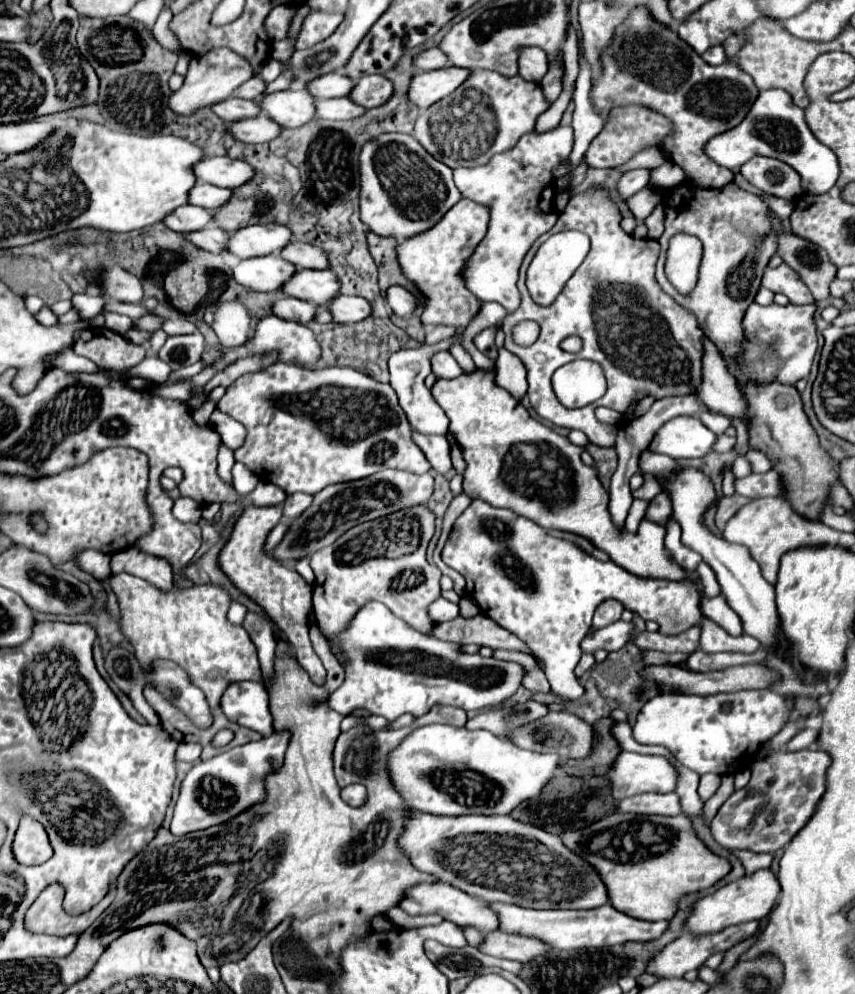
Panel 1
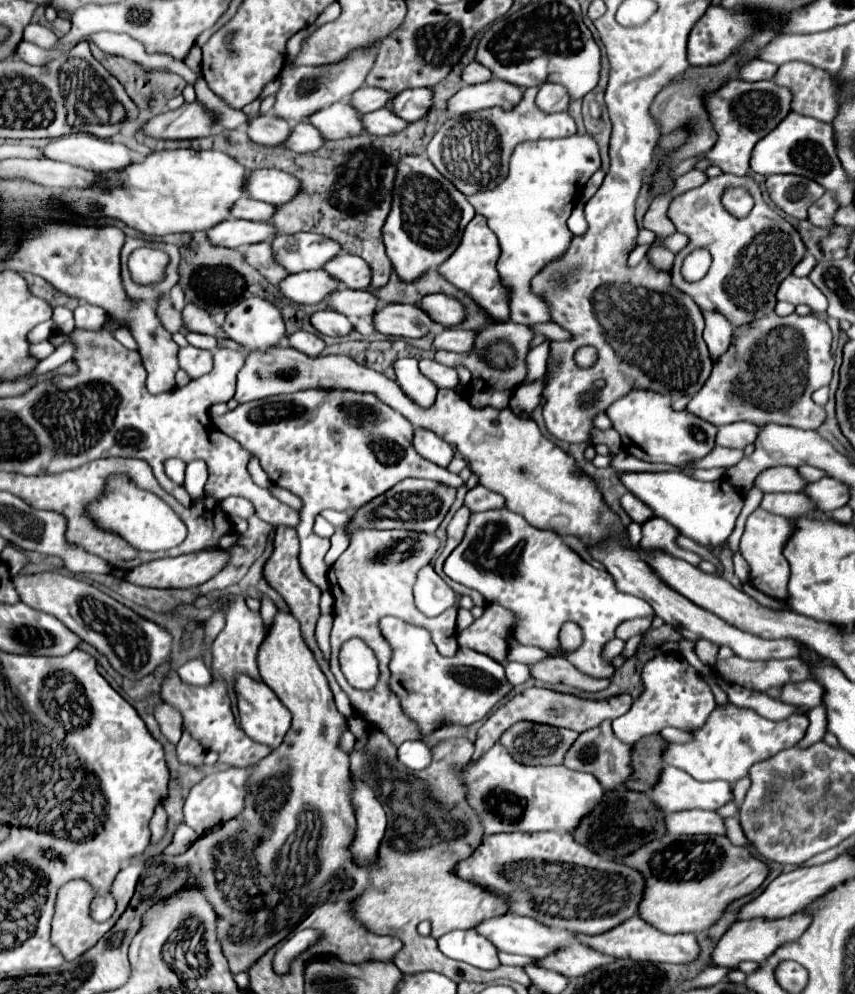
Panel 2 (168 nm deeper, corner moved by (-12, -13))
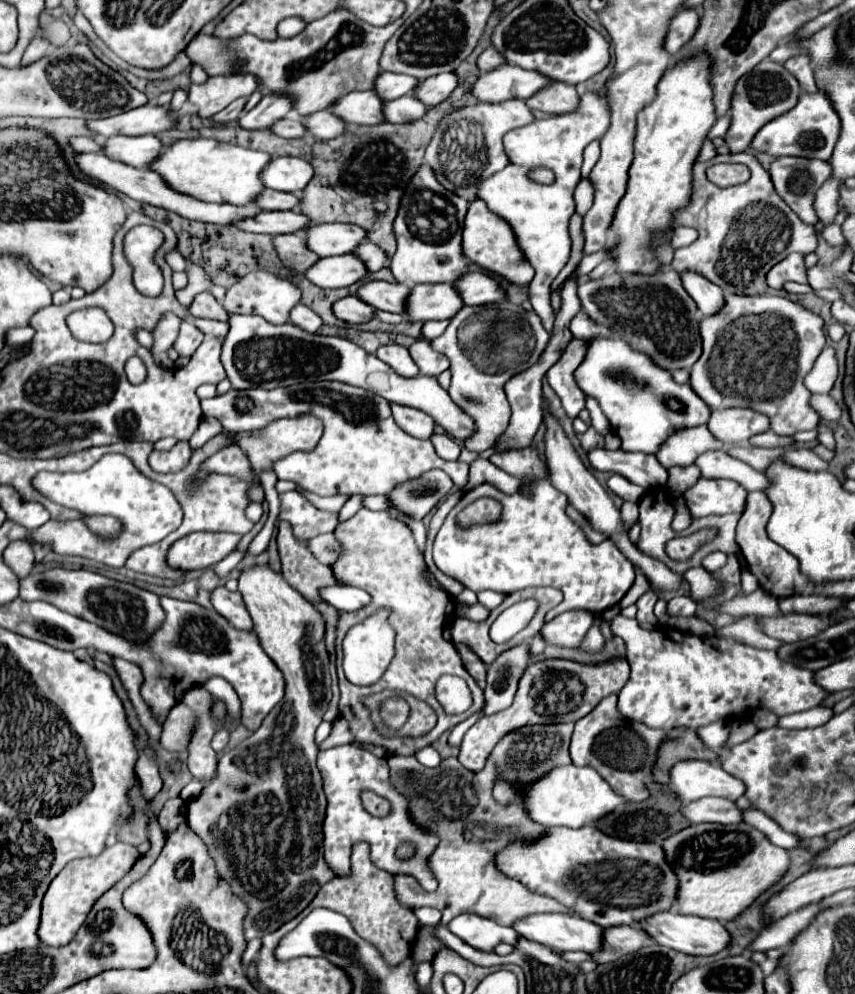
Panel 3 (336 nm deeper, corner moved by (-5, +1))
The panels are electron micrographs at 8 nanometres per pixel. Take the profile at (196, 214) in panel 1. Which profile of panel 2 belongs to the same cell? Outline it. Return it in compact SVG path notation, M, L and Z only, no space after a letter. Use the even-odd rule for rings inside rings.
M224 220L222 224L214 226L210 232L210 242L226 248L244 248L256 242L272 240L278 236L276 226L266 222L250 222L250 220Z

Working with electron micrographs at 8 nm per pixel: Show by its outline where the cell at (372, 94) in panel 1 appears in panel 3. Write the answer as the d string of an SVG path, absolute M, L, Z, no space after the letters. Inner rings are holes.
M437 74L435 78L427 78L415 86L415 98L419 98L425 106L435 106L443 102L457 86L457 76L451 74Z

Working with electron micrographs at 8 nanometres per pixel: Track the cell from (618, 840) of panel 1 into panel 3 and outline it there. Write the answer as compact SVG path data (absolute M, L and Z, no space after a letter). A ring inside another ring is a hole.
M693 824L663 840L661 848L679 882L671 910L719 922L735 918L759 894L773 886L789 866L787 850L777 848L747 824Z

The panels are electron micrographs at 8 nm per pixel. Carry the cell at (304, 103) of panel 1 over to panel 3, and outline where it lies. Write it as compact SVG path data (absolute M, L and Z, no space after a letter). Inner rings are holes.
M351 92L339 98L335 106L331 106L331 112L339 114L347 124L381 124L383 100L375 92Z

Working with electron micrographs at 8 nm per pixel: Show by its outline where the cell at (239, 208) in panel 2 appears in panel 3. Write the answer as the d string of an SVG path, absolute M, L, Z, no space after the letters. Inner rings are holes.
M263 190L259 198L253 202L261 210L293 210L299 204L299 198L289 192L277 192L277 190Z

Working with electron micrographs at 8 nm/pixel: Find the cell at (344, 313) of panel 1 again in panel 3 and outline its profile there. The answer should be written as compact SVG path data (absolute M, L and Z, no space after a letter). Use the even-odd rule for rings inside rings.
M419 284L413 286L407 296L403 318L407 322L449 320L461 306L463 302L451 284Z

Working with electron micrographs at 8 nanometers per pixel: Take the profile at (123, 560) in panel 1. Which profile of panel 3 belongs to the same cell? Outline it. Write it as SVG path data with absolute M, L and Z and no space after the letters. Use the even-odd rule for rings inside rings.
M195 532L177 540L167 552L167 564L175 570L205 570L231 554L241 536L227 532Z

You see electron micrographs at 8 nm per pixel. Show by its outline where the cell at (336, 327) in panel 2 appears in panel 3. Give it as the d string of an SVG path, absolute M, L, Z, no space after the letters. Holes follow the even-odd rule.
M345 296L345 298L337 300L331 306L331 310L339 320L349 322L349 324L361 324L361 322L367 322L373 318L373 308L365 302L361 302L357 296Z

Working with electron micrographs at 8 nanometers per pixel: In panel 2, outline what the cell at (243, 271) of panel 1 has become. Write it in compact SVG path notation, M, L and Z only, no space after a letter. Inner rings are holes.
M312 270L312 272L292 274L286 280L282 280L278 286L282 294L296 304L320 304L342 284L324 270Z

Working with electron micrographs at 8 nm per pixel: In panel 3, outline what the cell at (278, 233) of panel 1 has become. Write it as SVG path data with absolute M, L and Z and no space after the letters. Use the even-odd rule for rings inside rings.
M311 224L305 234L305 244L317 256L349 254L365 240L365 230L355 224Z

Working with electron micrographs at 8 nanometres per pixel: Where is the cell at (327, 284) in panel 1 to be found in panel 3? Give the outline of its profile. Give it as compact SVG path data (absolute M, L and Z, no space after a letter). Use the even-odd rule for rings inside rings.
M381 280L365 282L357 290L359 300L369 302L369 306L373 306L377 310L387 310L387 312L397 312L397 314L403 314L407 294L409 294L409 286L389 284L389 282L381 282Z

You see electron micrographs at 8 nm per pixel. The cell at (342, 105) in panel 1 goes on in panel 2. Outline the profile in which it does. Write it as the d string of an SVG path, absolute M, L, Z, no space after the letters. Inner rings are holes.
M382 108L382 112L364 114L362 124L364 124L364 130L374 134L374 136L398 134L408 126L408 122L402 120L400 116L396 116L394 112L390 112L390 108Z

